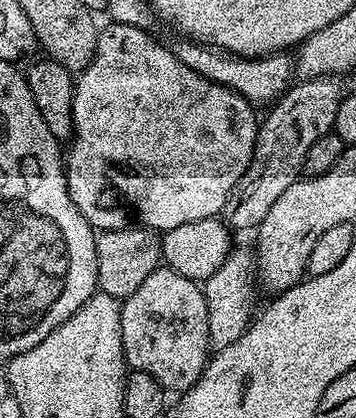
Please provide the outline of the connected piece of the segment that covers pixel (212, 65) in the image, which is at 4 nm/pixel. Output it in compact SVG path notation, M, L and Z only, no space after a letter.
M187 38L179 41L180 45L175 45L176 56L190 70L218 82L222 86L232 88L240 96L248 99L249 104L253 106L268 106L277 99L282 89L289 83L288 79L294 76L294 60L288 54L273 54L271 56L235 56L232 52L227 52L225 48L214 48L211 44L201 44L198 40Z

